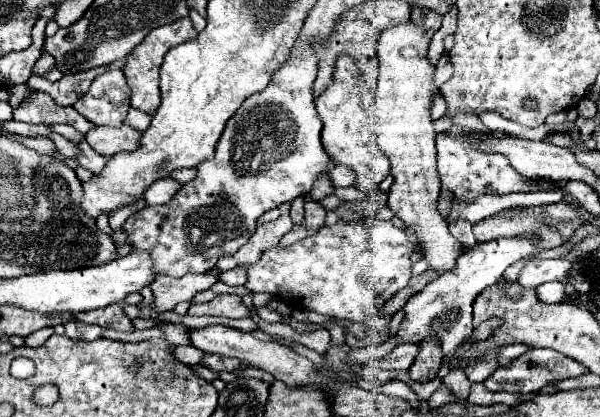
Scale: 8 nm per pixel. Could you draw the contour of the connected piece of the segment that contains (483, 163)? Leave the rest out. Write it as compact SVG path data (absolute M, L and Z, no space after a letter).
M446 134L436 136L436 148L438 148L438 172L442 178L442 190L454 192L454 198L478 198L478 194L512 194L512 192L536 192L538 190L550 190L546 179L520 178L520 174L506 162L506 156L502 154L490 154L490 152L478 152L472 144L472 138L466 138L466 142L458 142L454 138L446 138Z

